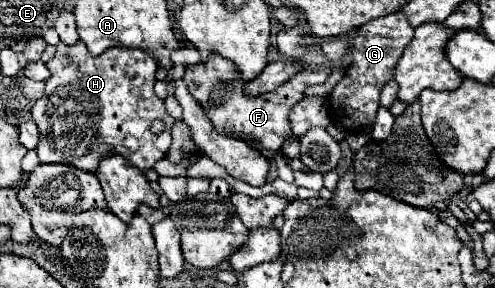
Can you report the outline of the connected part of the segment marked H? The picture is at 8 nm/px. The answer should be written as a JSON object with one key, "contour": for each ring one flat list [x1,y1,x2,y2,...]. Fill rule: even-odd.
{"contour":[[59,42,57,44,57,54,47,62,47,68,51,72,51,78,45,80,45,94,39,98,31,110,31,116,39,128,39,162,61,162,61,164,71,164,83,170,95,172,99,164,99,156,107,156,107,152,119,152,123,158,127,158,131,164,135,164,141,172,153,168,153,164,161,158,165,158,169,146,171,146,171,124,175,122,167,110,163,100,155,94,153,86,157,82,155,72,157,72,157,62,151,54,145,50,127,50,127,48,111,48,103,52,101,56,93,58,91,52,83,42,77,42,73,46],[153,120,163,120,165,130,161,134,151,132],[125,136,135,136,139,140,139,150,131,152,123,146]]}

